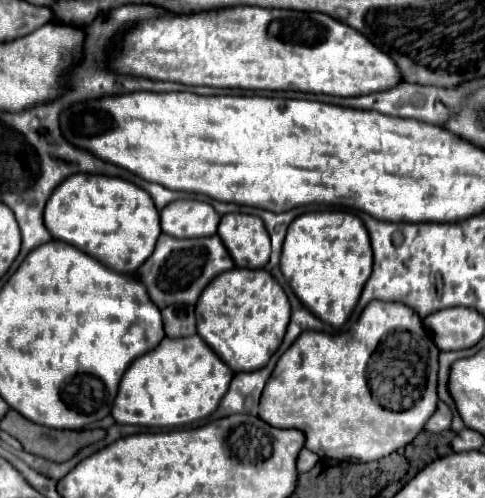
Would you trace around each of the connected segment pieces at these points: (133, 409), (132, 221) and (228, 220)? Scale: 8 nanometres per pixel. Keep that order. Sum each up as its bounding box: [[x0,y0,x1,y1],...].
[[112,336,234,428],[44,174,160,274],[218,214,270,268]]

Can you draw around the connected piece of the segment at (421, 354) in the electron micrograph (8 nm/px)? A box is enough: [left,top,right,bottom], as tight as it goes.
[260,302,440,462]

